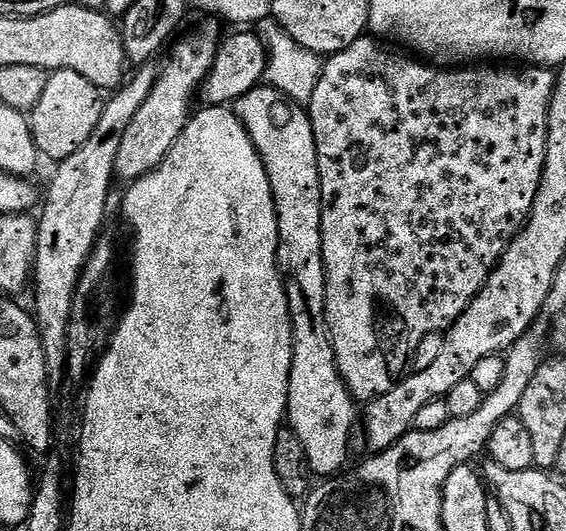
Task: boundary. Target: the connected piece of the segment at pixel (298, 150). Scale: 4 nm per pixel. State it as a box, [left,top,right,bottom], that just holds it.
[234,85,358,477]

